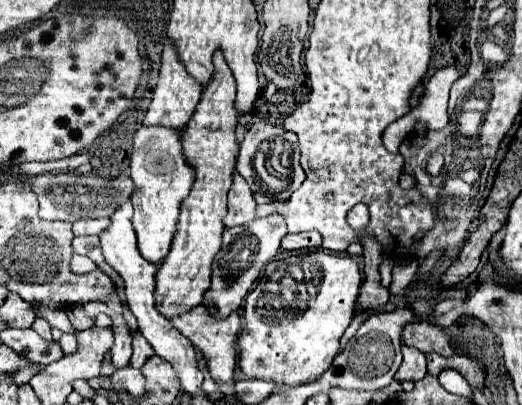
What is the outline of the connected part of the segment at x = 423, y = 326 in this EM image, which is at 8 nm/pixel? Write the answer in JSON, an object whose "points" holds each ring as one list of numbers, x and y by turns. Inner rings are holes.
{"points":[[424,320,406,326,404,344,420,350,422,354,438,352,440,356,446,356,446,358,454,354,454,346,446,336,446,330,432,326,430,322,424,322]]}

